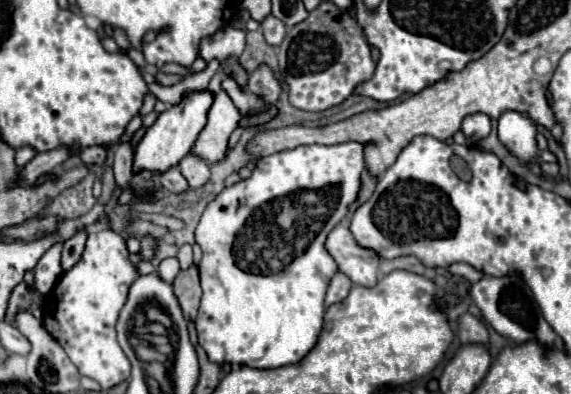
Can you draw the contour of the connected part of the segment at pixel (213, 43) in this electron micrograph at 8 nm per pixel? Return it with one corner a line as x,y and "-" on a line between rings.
226,25
222,31
216,31
214,35
202,39
200,57
204,61
212,61
212,59
224,61
228,57
238,57
244,51
244,47
240,47
240,45
244,45
242,41
246,41
246,39
240,33
240,29

